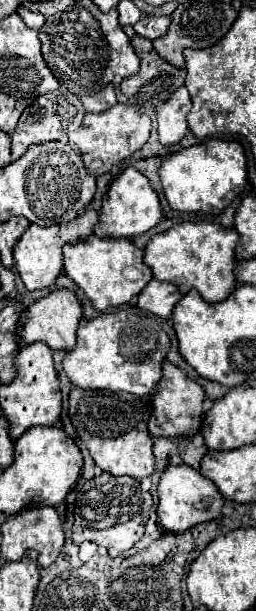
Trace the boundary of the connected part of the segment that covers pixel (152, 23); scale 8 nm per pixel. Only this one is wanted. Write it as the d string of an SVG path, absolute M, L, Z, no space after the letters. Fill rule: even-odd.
M143 17L139 23L133 25L133 29L137 35L153 41L167 33L169 23L171 23L171 17Z

